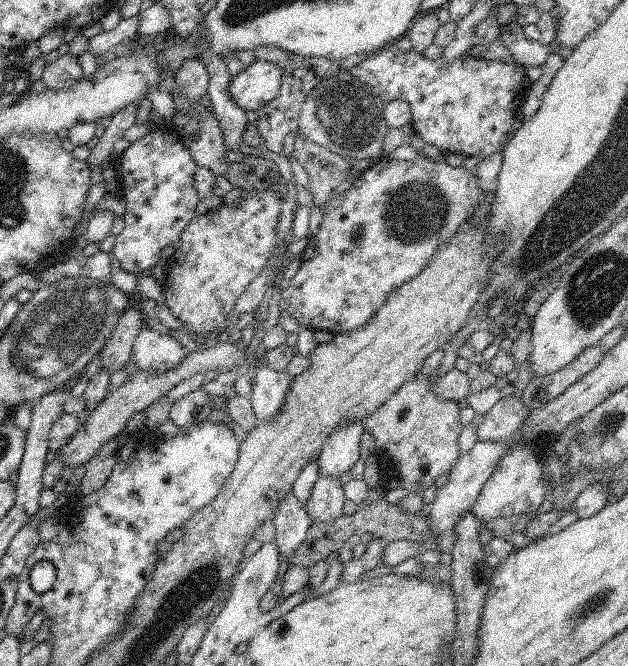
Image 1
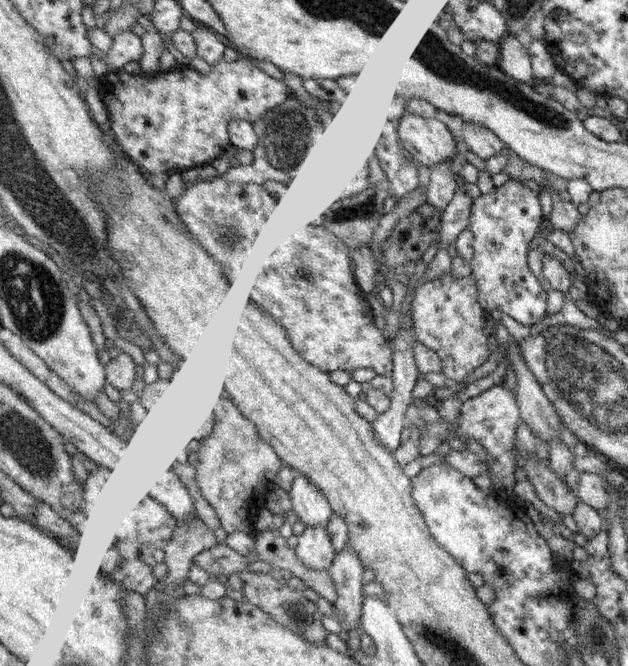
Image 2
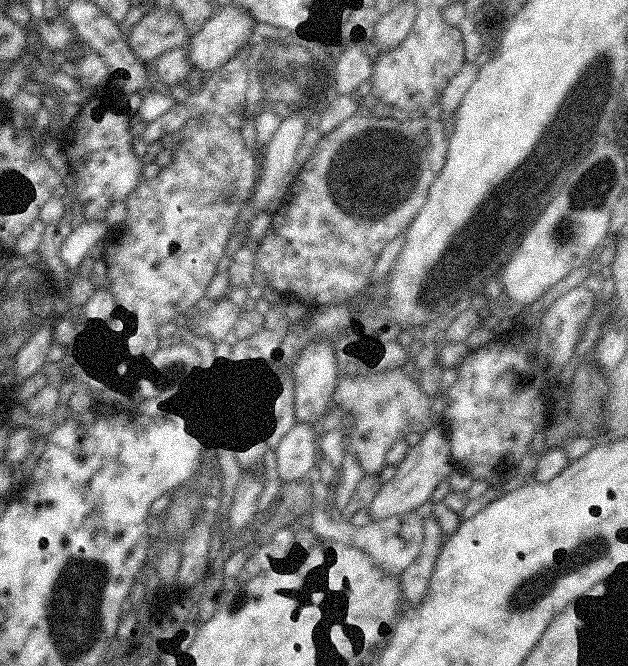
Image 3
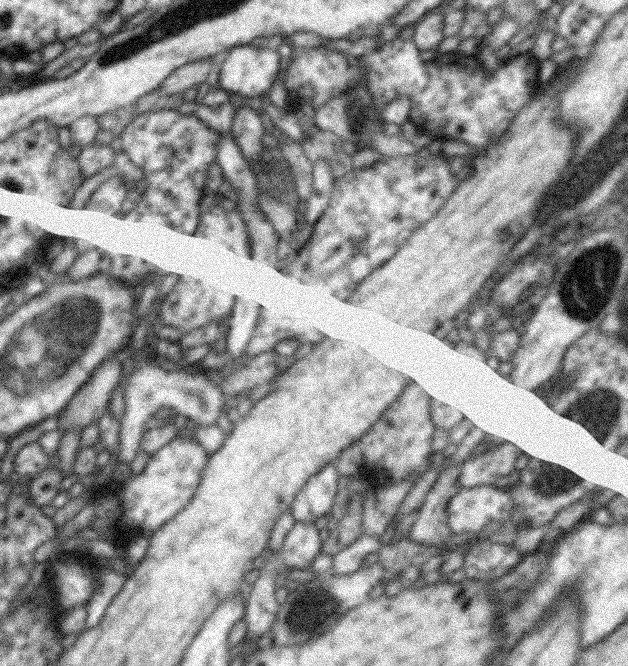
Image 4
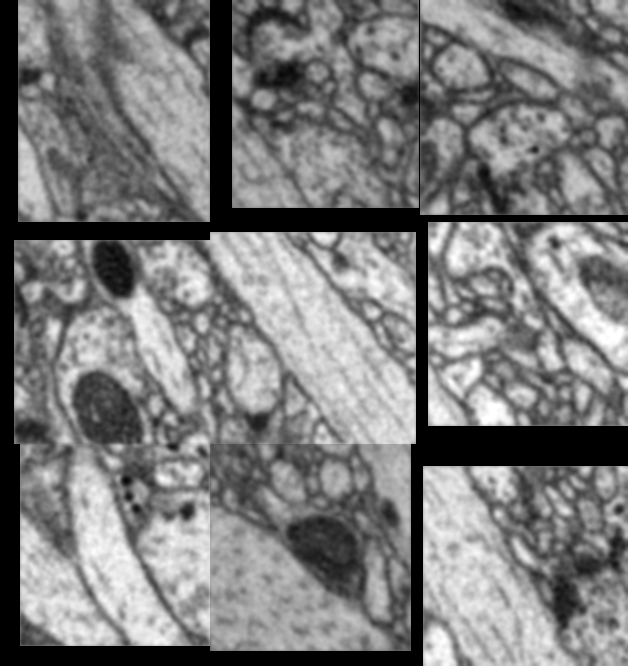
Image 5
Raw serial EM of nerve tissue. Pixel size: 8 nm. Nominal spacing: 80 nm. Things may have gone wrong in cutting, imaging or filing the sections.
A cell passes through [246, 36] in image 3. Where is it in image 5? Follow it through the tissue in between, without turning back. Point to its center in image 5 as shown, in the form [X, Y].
[459, 68]

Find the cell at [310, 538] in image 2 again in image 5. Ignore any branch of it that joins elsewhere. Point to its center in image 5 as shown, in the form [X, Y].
[334, 476]

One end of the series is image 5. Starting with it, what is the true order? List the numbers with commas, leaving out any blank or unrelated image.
5, 4, 2, 1, 3

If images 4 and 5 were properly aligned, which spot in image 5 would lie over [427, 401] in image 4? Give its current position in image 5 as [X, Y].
[226, 343]

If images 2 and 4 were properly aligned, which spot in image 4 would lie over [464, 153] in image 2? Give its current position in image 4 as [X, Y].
[217, 78]

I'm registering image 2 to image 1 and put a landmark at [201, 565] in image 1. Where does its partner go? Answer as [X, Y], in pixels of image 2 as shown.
[432, 608]

